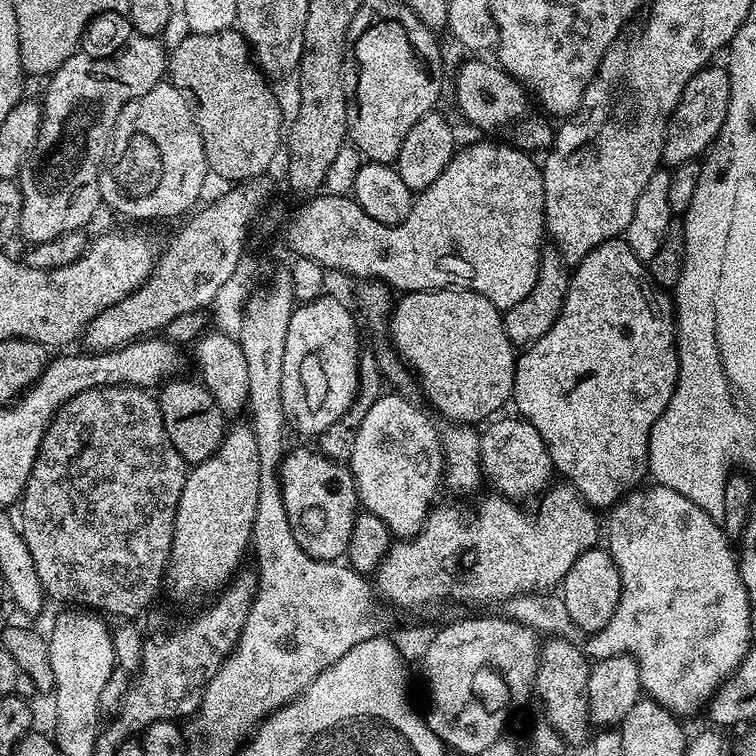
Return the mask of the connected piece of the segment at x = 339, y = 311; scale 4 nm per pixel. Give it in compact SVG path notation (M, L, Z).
M325 294L305 304L297 303L296 307L292 309L290 327L286 329L286 350L282 357L282 410L293 429L296 427L298 431L305 432L306 435L316 438L319 437L322 430L326 430L326 426L332 425L338 418L342 418L342 414L346 414L346 410L354 402L356 391L360 389L358 386L358 358L361 351L360 332L356 329L356 320L352 317L351 310L338 297Z

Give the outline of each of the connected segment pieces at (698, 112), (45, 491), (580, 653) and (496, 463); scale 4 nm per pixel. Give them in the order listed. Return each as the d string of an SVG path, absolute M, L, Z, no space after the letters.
M709 66L698 70L698 74L694 74L694 78L686 82L686 90L682 90L682 98L666 130L663 158L665 165L675 166L691 160L699 161L719 141L720 131L726 122L726 110L730 106L730 78L727 67L716 67Z
M113 386L111 388L91 388L86 390L82 394L78 394L74 398L70 398L59 410L56 411L55 418L48 423L48 428L44 432L44 437L40 443L40 449L36 455L36 461L34 466L30 470L28 475L28 481L24 487L24 494L20 497L18 501L18 509L20 508L20 520L18 516L18 527L20 530L20 535L23 536L26 546L30 550L30 556L34 558L34 568L38 570L38 578L42 582L45 593L49 597L52 596L56 600L65 600L65 605L68 606L83 606L88 610L95 610L100 614L107 614L109 617L120 616L116 618L136 618L139 612L144 612L148 608L148 603L156 596L156 591L161 591L162 585L166 580L166 573L168 570L168 559L170 558L170 550L172 549L172 539L174 538L174 518L178 514L178 498L182 498L182 486L186 486L186 478L188 477L190 468L189 465L185 463L182 454L178 454L178 450L174 448L170 438L167 437L166 426L163 425L162 410L159 408L159 402L157 397L153 395L151 391L134 388L131 386Z
M560 634L553 635L552 640L544 640L540 646L540 660L536 663L535 695L540 696L540 704L544 707L543 716L552 725L557 734L564 740L565 745L587 745L590 731L593 727L588 701L588 683L590 682L589 657L584 655L584 649L572 640L563 640Z
M513 416L514 418L497 417L489 421L481 431L480 437L480 463L488 482L492 482L493 488L499 495L508 499L523 500L529 494L534 496L543 493L553 481L554 469L550 458L549 448L542 441L542 436L534 426L530 426L527 420Z

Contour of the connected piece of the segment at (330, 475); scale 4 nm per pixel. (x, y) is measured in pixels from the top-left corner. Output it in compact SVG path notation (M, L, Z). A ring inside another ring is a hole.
M315 447L294 448L280 463L280 487L284 490L284 505L286 514L290 518L290 526L294 530L294 538L298 546L302 546L306 554L310 554L310 558L339 561L348 551L350 530L354 530L354 518L358 511L356 479L352 477L351 467L334 460L327 460Z

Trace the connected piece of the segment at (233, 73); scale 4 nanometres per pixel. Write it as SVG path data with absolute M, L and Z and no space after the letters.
M230 27L218 34L184 34L167 58L167 79L194 101L209 173L232 180L228 182L263 177L276 155L281 155L286 124L284 128L284 112L268 85L269 77L260 71L242 33Z

